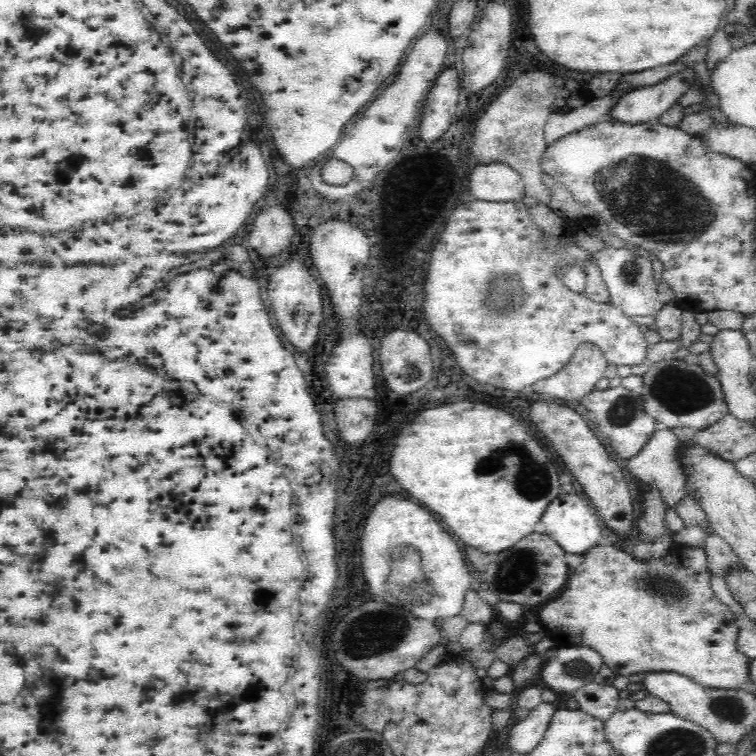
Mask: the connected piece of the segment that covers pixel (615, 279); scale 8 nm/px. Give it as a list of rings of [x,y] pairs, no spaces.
[[[606,246],[606,250],[595,255],[597,264],[601,270],[607,289],[611,295],[611,302],[620,307],[628,316],[656,316],[664,305],[658,301],[658,287],[654,281],[651,261],[648,257],[638,257],[628,249],[612,249]]]

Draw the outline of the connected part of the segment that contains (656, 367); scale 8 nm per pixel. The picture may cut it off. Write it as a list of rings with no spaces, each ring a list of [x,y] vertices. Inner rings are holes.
[[[665,356],[660,361],[648,363],[648,372],[641,378],[644,384],[640,395],[645,411],[668,428],[706,428],[729,413],[717,372],[706,369],[700,362],[694,364],[684,358]]]

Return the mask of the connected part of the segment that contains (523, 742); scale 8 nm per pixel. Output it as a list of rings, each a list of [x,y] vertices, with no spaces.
[[[540,702],[528,716],[514,725],[508,734],[508,744],[515,746],[516,752],[527,755],[542,740],[551,720],[560,708],[560,702]]]

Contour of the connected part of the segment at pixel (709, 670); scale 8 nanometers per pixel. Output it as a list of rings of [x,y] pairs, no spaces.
[[[674,543],[670,548],[666,548],[666,552],[660,554],[660,556],[653,554],[646,560],[638,560],[636,556],[632,556],[631,552],[626,552],[617,546],[596,545],[594,548],[589,548],[584,555],[584,561],[570,573],[568,586],[562,591],[562,594],[546,602],[546,604],[542,604],[538,611],[538,618],[543,625],[543,630],[553,637],[556,641],[556,647],[560,644],[564,644],[564,646],[574,644],[591,646],[603,656],[606,667],[620,676],[628,677],[630,674],[673,672],[686,676],[696,682],[696,684],[706,688],[724,690],[742,691],[742,688],[754,684],[750,674],[753,659],[738,648],[737,640],[741,630],[738,622],[736,622],[735,614],[716,597],[714,590],[712,590],[712,576],[714,576],[714,573],[709,567],[709,560],[704,547],[684,546],[684,544],[677,545]]]

